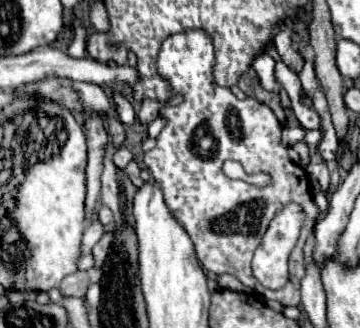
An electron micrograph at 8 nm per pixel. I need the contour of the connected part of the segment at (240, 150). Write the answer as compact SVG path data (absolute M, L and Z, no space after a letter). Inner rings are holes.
M203 31L179 33L179 35L173 35L173 37L163 41L161 53L157 57L159 73L165 79L169 79L173 95L183 95L185 101L177 107L167 105L167 107L161 109L161 115L167 119L167 127L157 137L157 147L145 153L145 165L151 171L153 179L161 185L171 213L175 215L175 219L185 227L185 231L193 239L197 257L199 257L201 265L205 269L209 269L209 273L213 273L213 275L223 275L223 273L235 275L243 285L257 291L265 299L273 299L273 301L279 301L281 305L295 305L297 307L301 303L301 297L299 297L301 285L299 283L301 283L301 277L303 277L303 245L305 245L305 239L311 233L313 223L319 215L319 209L313 203L313 197L311 197L311 191L309 191L309 177L307 177L303 167L295 165L289 159L287 147L281 143L281 123L277 121L275 113L267 105L259 103L253 97L239 101L235 95L231 95L231 91L227 87L215 85L213 75L211 75L213 61L215 61L213 59L213 43ZM227 159L239 161L249 175L267 173L271 177L271 183L267 187L253 187L251 183L233 181L233 179L221 175L221 165ZM289 201L295 201L303 207L303 211L307 213L307 221L305 221L305 227L301 231L297 249L293 249L293 253L291 253L291 279L289 279L289 283L279 291L271 291L271 289L263 289L261 283L253 277L251 259L253 259L253 253L255 253L269 221L273 219L277 209L287 205Z

